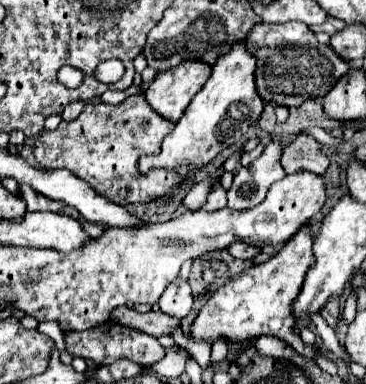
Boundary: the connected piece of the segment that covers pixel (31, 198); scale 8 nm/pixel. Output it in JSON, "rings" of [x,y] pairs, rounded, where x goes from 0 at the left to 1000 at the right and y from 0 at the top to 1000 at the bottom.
{"rings":[[[55,477],[49,482],[55,492],[55,513],[77,529],[77,549],[142,549],[142,555],[169,555],[169,560],[186,560],[197,570],[213,570],[219,555],[197,539],[180,539],[175,529],[158,529],[158,523],[142,523],[142,518],[126,518],[120,508],[98,503],[82,482],[71,477]]]}

